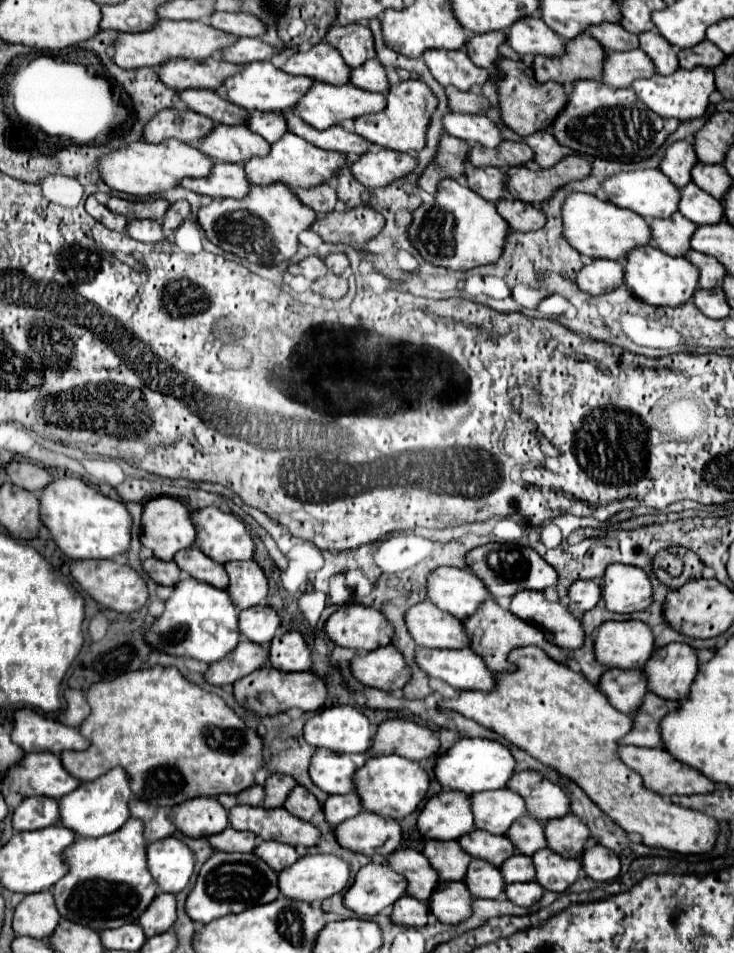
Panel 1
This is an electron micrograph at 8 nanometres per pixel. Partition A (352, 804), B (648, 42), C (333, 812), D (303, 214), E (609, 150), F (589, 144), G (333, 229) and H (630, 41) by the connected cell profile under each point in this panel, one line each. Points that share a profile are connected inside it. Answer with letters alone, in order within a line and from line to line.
A C
B
D
E F
G
H

